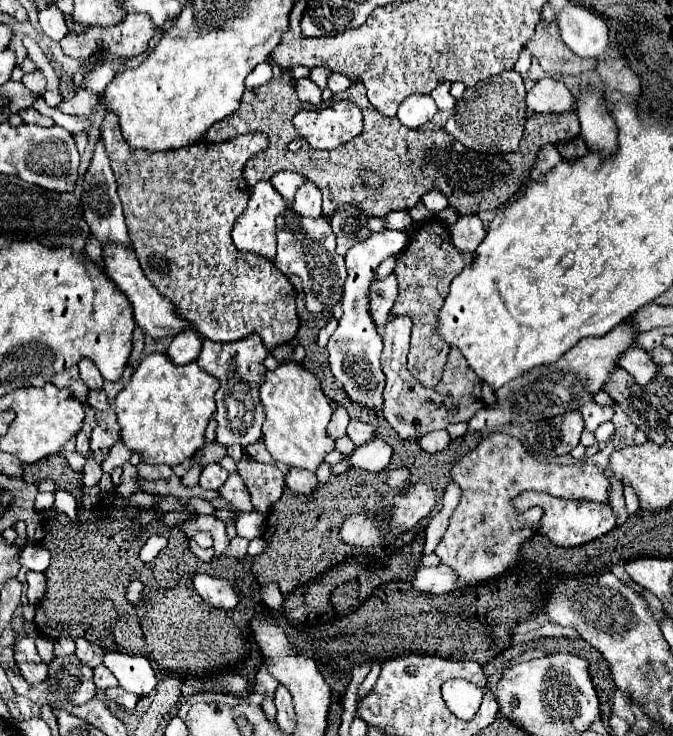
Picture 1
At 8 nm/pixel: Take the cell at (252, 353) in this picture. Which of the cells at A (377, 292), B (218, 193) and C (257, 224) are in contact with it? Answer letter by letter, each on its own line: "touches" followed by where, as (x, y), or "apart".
A: apart
B: touches (241, 340)
C: apart

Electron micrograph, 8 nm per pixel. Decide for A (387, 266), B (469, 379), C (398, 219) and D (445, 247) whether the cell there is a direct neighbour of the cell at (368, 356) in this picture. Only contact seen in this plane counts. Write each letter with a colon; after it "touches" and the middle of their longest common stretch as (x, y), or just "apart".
A: touches (380, 263)
B: touches (383, 372)
C: touches (395, 229)
D: touches (405, 245)

